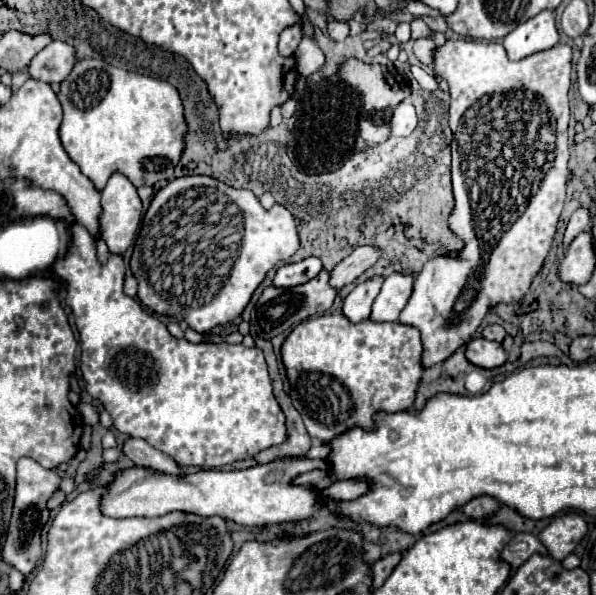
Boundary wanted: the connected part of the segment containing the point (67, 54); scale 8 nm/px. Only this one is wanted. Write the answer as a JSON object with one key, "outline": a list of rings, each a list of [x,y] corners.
{"outline":[[[52,41],[30,61],[28,73],[38,81],[60,85],[60,81],[68,77],[76,61],[80,59],[76,55],[76,49],[72,49],[72,45],[68,45],[66,41]]]}

